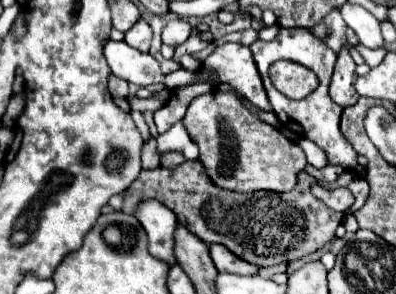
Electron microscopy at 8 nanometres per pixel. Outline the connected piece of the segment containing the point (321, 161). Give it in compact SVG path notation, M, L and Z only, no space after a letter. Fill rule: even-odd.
M302 138L298 144L300 144L300 148L304 150L304 154L306 154L306 158L308 158L308 162L310 162L312 166L321 169L328 165L327 156L324 156L324 152L322 152L322 150L312 142L312 140Z

